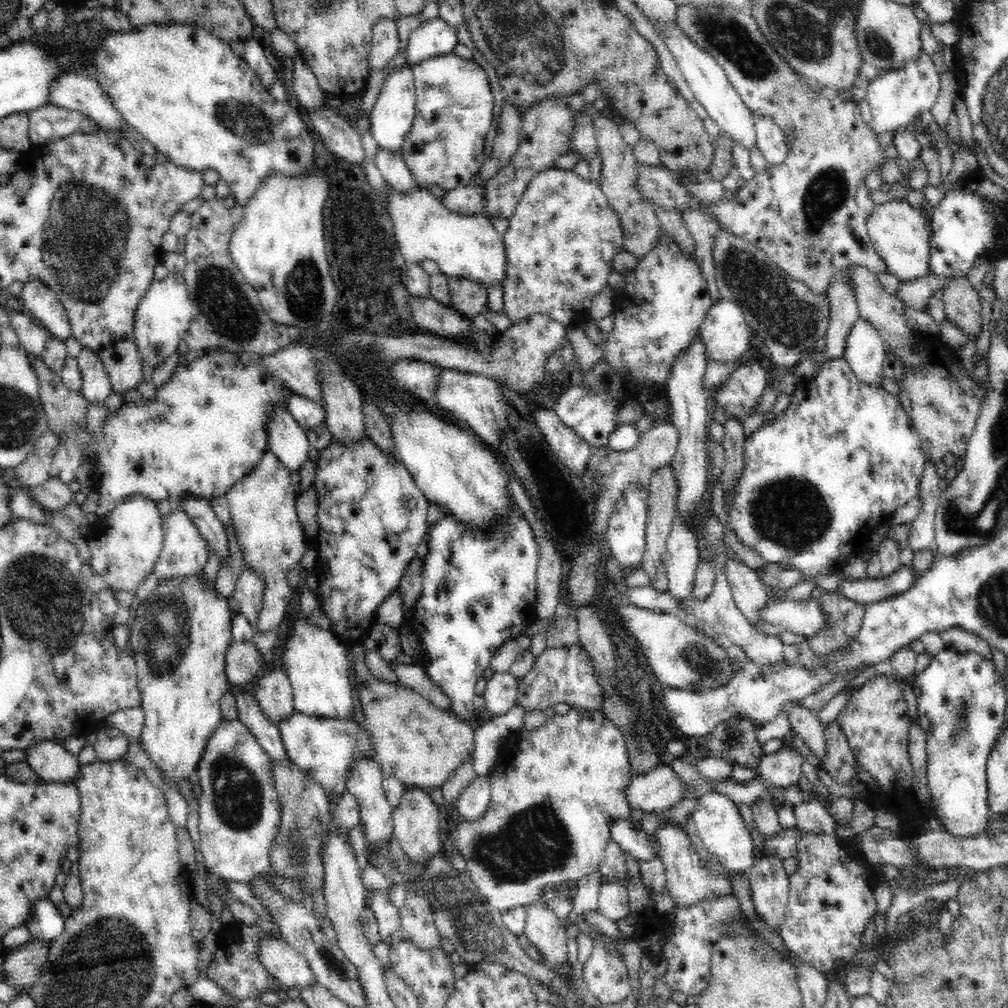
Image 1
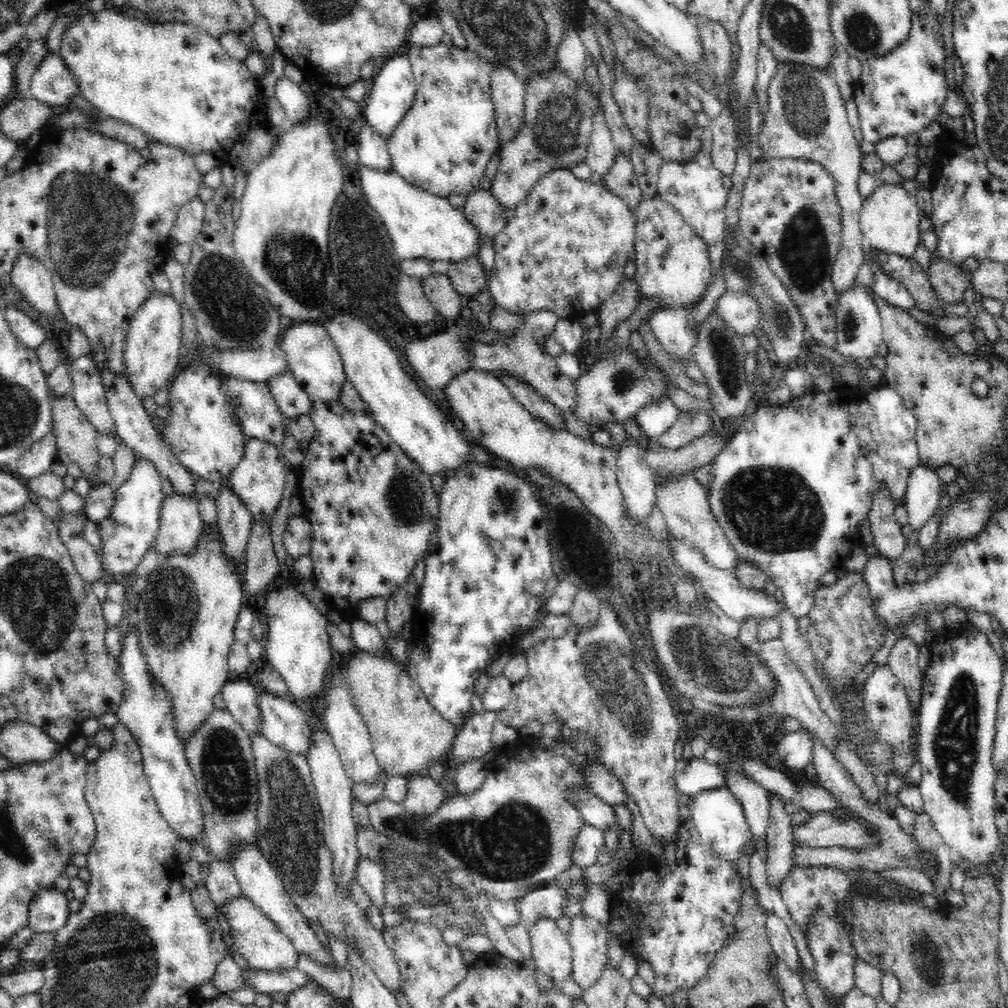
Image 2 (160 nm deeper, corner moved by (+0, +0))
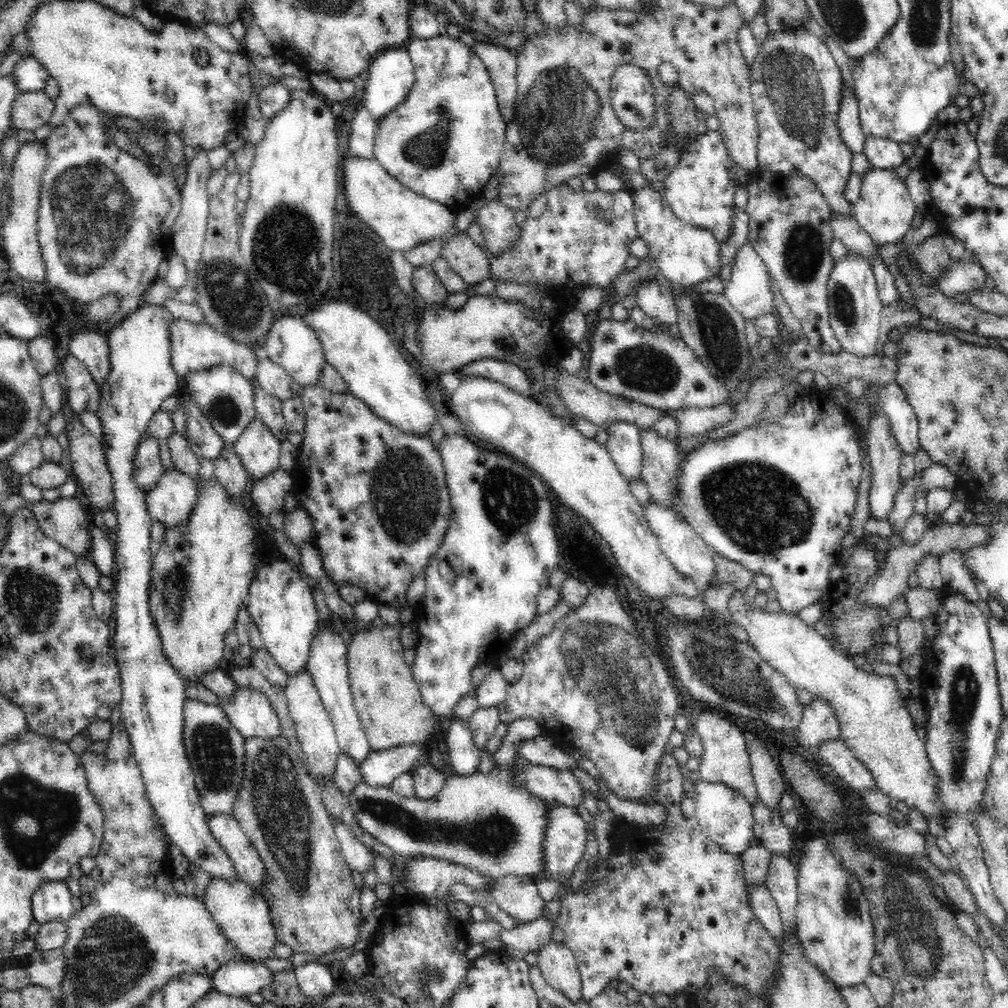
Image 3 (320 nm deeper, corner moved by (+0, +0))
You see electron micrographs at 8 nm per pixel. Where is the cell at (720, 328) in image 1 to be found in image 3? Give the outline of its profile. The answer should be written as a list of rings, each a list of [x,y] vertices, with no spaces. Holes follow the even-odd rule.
[[[746,241],[736,253],[734,262],[731,266],[731,276],[725,282],[723,291],[724,297],[732,303],[736,312],[744,317],[744,320],[756,320],[763,314],[775,311],[774,296],[772,293],[772,286],[770,286],[771,274],[766,268],[764,261],[761,260],[760,255],[752,245]]]

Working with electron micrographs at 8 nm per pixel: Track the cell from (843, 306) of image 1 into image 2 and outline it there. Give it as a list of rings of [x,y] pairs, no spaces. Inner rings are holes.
[[[779,62],[774,76],[768,82],[766,89],[767,109],[762,115],[760,132],[758,132],[758,144],[762,149],[763,161],[771,159],[808,159],[818,164],[824,164],[828,168],[828,174],[834,179],[834,193],[840,202],[842,216],[842,234],[840,234],[840,248],[837,250],[837,257],[832,269],[832,283],[834,293],[838,299],[844,294],[850,293],[855,288],[855,278],[860,265],[864,261],[863,248],[864,238],[861,233],[859,218],[863,210],[863,202],[858,191],[859,174],[863,170],[861,159],[864,157],[859,144],[854,138],[854,130],[846,118],[846,103],[838,89],[835,81],[834,71],[816,70],[807,68],[802,64],[791,64],[790,62]]]

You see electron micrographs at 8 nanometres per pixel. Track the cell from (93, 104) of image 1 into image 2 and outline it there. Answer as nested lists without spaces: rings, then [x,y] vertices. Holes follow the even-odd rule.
[[[50,53],[33,72],[29,95],[48,105],[73,106],[69,101],[78,98],[78,87],[66,63],[57,53]]]

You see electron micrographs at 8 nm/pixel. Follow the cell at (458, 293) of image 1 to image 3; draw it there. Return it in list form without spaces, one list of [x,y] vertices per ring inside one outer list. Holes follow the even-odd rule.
[[[468,231],[456,233],[454,238],[442,247],[441,256],[469,286],[476,286],[488,276],[490,256],[484,248],[474,243]]]

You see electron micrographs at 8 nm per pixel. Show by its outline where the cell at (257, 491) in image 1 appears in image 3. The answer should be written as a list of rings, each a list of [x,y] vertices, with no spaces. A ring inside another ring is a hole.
[[[259,417],[233,445],[236,456],[253,484],[264,480],[280,467],[281,442]]]

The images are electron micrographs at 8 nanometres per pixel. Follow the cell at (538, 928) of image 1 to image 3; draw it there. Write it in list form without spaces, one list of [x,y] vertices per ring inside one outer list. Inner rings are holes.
[[[552,939],[537,952],[537,966],[548,986],[561,992],[572,1004],[582,1000],[580,969],[574,953],[565,945]]]

